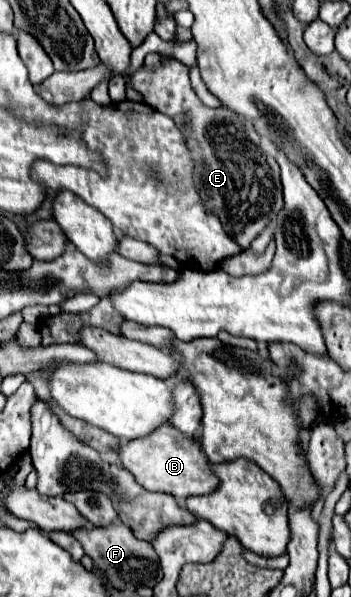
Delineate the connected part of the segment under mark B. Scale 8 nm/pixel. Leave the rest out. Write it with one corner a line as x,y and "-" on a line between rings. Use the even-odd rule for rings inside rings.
168,423
148,433
148,437
124,441
124,445
118,447
118,457
122,467
128,469
144,489
168,493
176,499
186,499
190,495
206,495
218,485
216,477
210,473
210,463
198,443
190,437
184,437

